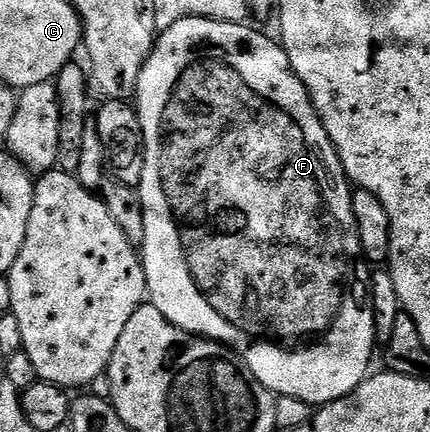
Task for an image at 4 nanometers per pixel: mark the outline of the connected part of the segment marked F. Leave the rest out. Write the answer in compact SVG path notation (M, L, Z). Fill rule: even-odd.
M202 17L183 19L158 36L139 75L135 108L145 140L145 162L139 186L145 234L139 252L141 264L145 267L145 288L148 300L171 324L198 337L229 346L252 371L255 379L277 397L294 397L303 399L308 405L324 407L356 394L370 376L373 344L379 341L370 285L371 269L361 256L350 179L345 174L337 148L331 143L321 117L315 111L307 87L295 75L280 44L249 27L245 23L236 25Z

